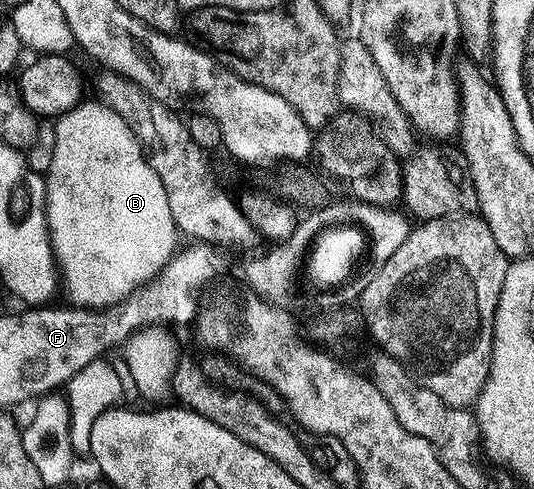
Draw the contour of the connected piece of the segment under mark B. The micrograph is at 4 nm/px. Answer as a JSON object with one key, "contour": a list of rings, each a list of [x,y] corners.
{"contour":[[[82,100],[56,119],[57,131],[53,134],[53,155],[49,158],[49,175],[45,178],[45,195],[43,195],[45,212],[49,219],[49,241],[53,243],[55,261],[58,267],[62,264],[71,264],[71,268],[75,268],[77,278],[73,280],[77,280],[77,286],[81,276],[85,276],[85,270],[77,270],[77,268],[85,268],[85,262],[151,262],[153,268],[157,266],[162,271],[170,265],[169,257],[177,246],[177,238],[179,239],[179,231],[175,220],[172,219],[162,181],[156,176],[155,168],[149,163],[146,151],[141,149],[131,128],[127,128],[125,121],[115,111],[101,105],[100,101],[92,101]]]}

